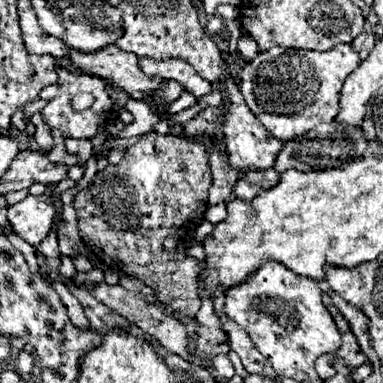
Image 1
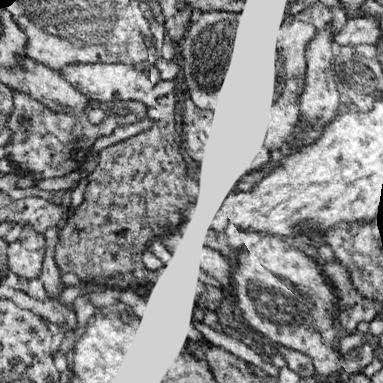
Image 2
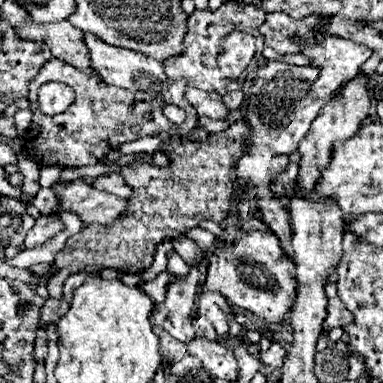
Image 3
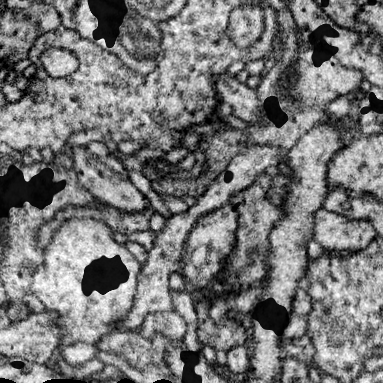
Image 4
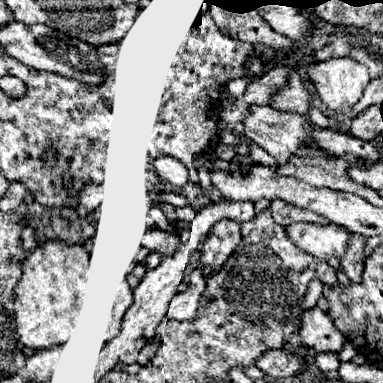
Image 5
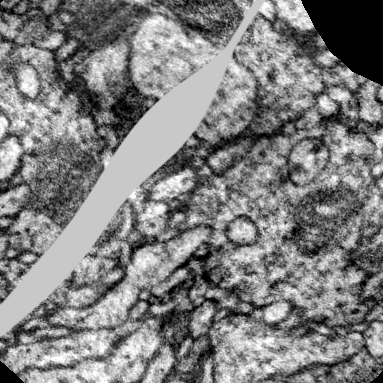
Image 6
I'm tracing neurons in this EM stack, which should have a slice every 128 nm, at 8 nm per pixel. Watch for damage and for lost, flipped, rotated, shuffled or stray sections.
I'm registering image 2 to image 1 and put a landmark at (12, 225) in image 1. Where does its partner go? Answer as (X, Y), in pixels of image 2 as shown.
(7, 271)

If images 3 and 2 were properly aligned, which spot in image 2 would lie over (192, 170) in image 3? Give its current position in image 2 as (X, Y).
(158, 161)

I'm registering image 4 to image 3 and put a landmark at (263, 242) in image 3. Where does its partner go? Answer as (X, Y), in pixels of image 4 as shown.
(236, 244)

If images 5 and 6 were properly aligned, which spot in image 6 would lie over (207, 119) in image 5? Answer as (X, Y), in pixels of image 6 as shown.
(233, 273)

